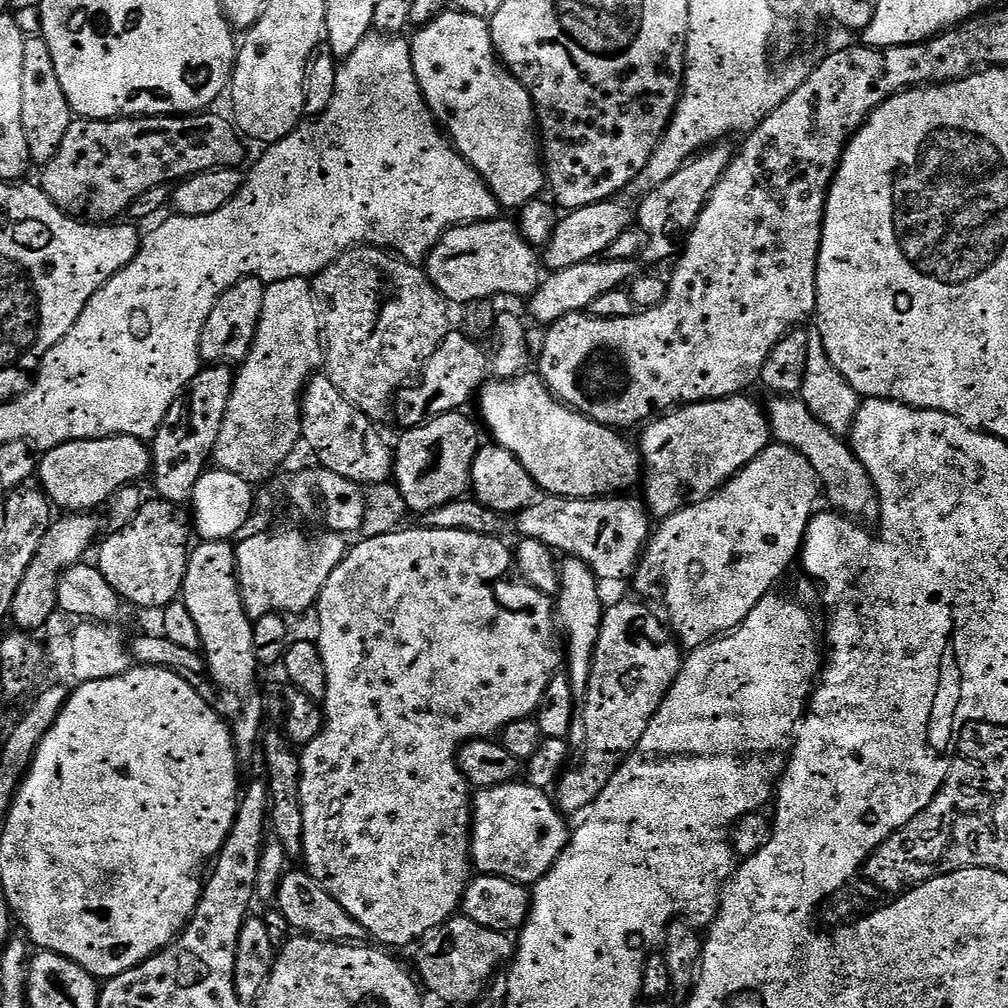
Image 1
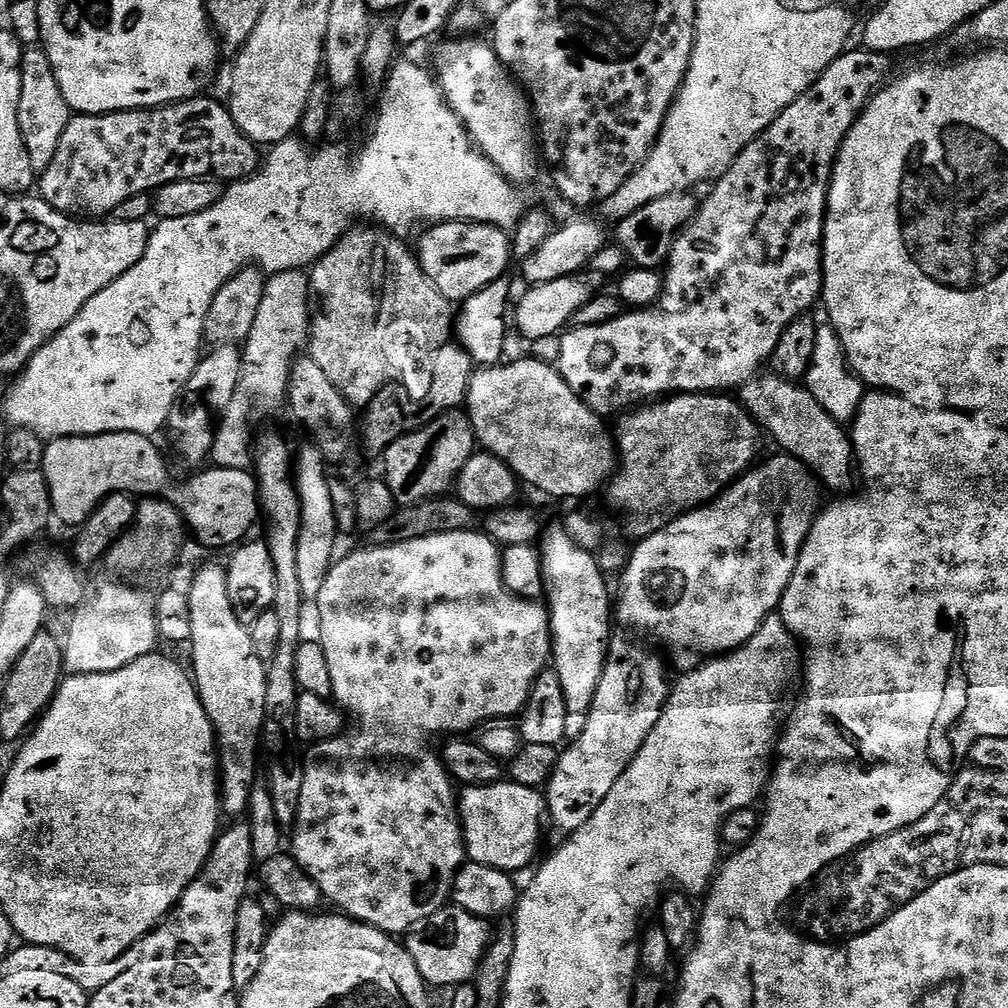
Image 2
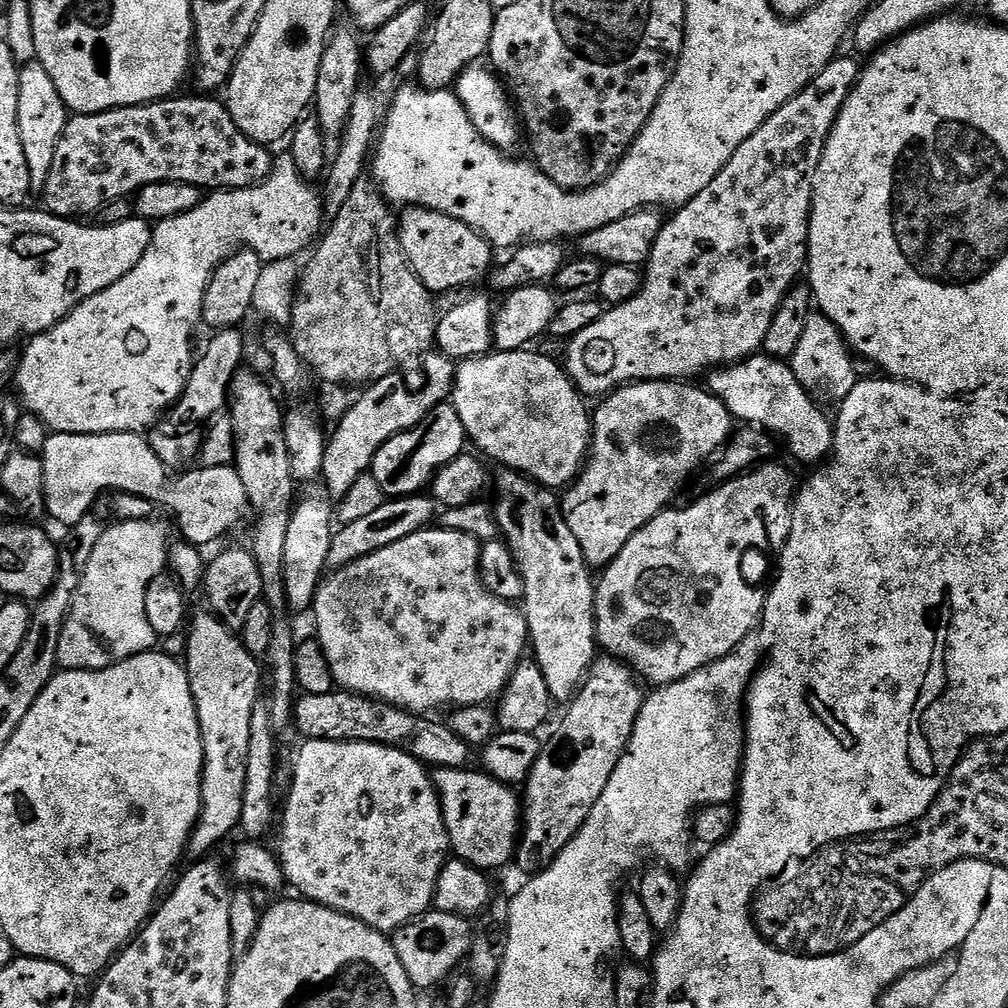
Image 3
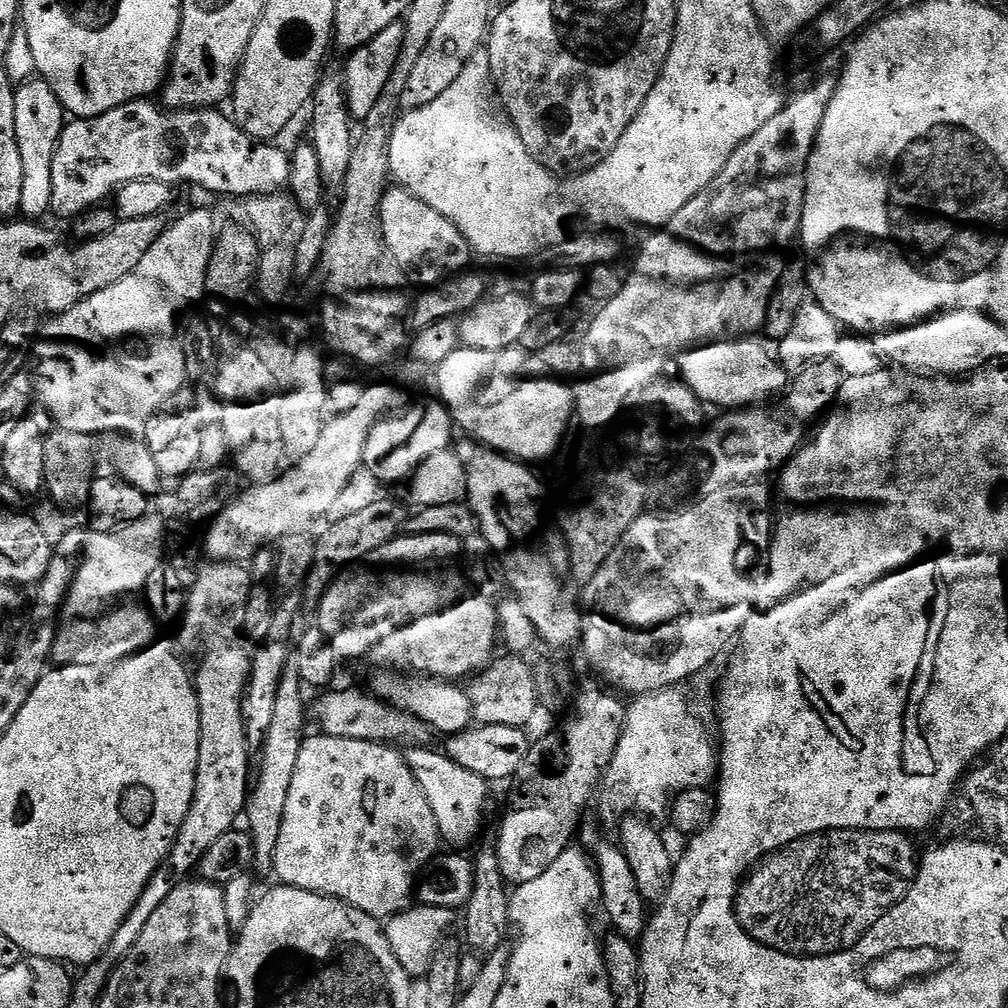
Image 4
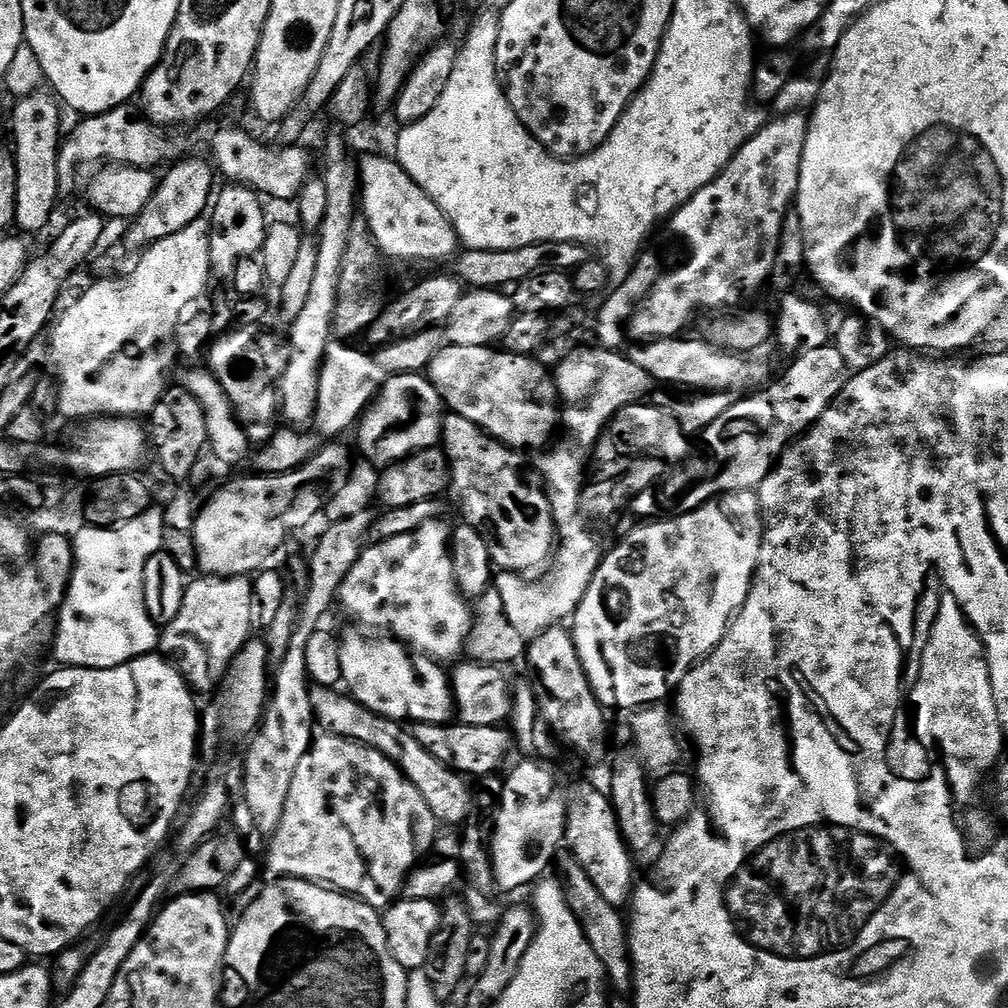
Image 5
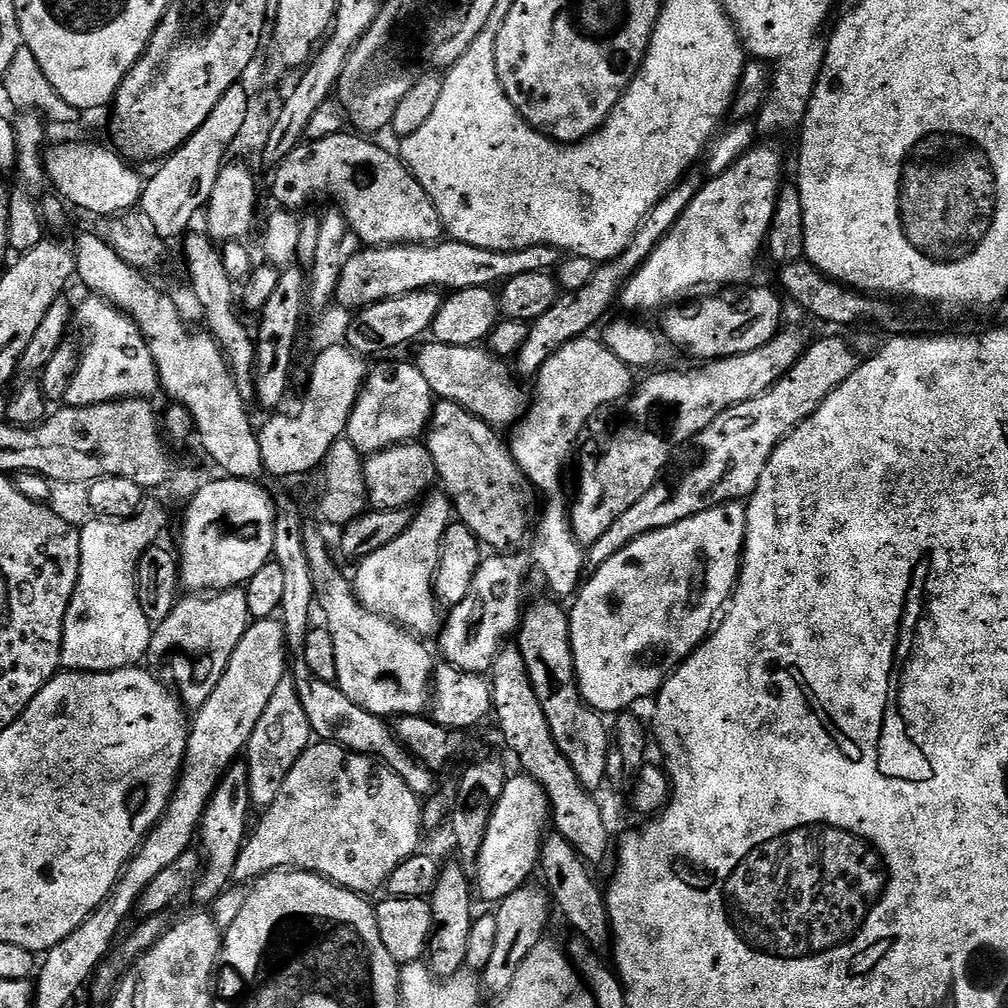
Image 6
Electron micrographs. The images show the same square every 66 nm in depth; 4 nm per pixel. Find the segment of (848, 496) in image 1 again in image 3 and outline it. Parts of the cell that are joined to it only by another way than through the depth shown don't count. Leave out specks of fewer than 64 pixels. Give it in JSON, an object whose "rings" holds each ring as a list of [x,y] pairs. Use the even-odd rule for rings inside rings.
{"rings":[[[760,352],[747,360],[713,369],[706,379],[709,391],[730,410],[733,419],[763,428],[775,437],[782,436],[796,459],[815,465],[831,455],[835,436],[833,421],[816,406],[815,399],[798,382],[787,361]]]}

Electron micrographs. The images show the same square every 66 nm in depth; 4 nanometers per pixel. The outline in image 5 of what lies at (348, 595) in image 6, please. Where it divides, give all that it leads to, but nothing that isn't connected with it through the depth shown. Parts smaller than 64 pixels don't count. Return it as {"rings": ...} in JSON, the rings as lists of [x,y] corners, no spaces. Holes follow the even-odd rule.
{"rings":[[[352,631],[356,632],[348,632],[340,640],[340,678],[348,696],[364,708],[390,721],[447,724],[453,719],[454,693],[450,676],[447,671],[440,669],[443,667],[437,661],[417,655],[415,664],[412,661],[413,653],[400,641],[391,638],[369,638],[363,631]]]}

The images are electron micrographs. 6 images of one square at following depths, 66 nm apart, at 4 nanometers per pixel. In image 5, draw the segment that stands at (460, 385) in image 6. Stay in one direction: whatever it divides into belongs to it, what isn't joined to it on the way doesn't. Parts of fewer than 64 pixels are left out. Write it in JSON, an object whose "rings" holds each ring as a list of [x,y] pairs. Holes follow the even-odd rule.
{"rings":[[[446,344],[433,356],[427,366],[426,375],[451,413],[478,425],[492,439],[511,449],[543,449],[543,444],[551,438],[552,431],[558,428],[558,393],[553,373],[549,369],[547,372],[532,356],[519,356],[494,346]]]}

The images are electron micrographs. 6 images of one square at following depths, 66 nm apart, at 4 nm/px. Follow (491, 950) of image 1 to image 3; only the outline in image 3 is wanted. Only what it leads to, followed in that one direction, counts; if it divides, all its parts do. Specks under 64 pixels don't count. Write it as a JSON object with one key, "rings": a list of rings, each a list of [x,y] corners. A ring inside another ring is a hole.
{"rings":[[[429,910],[396,929],[391,937],[392,945],[398,954],[398,962],[402,962],[402,970],[406,970],[413,988],[432,988],[444,979],[445,983],[459,969],[456,967],[459,964],[461,967],[467,961],[474,935],[473,925],[467,922],[469,921],[463,915]]]}

